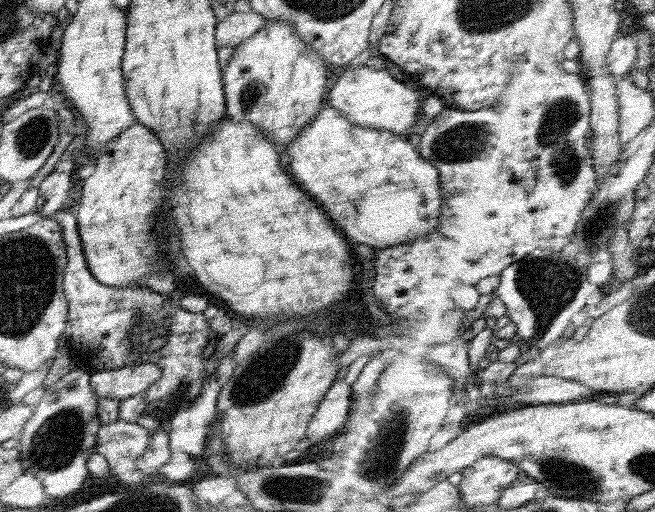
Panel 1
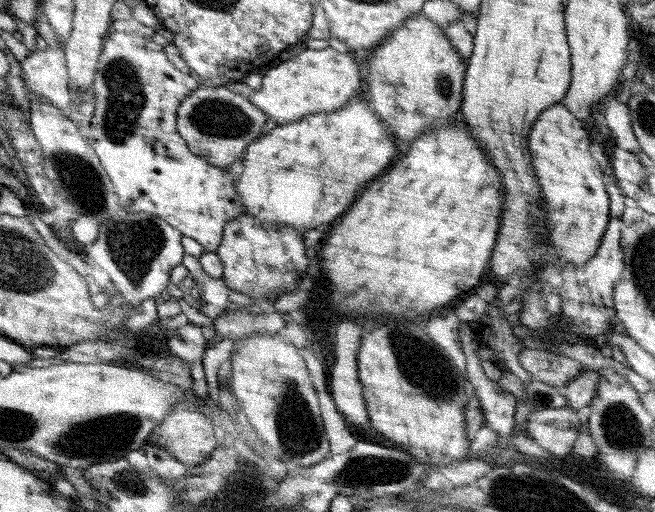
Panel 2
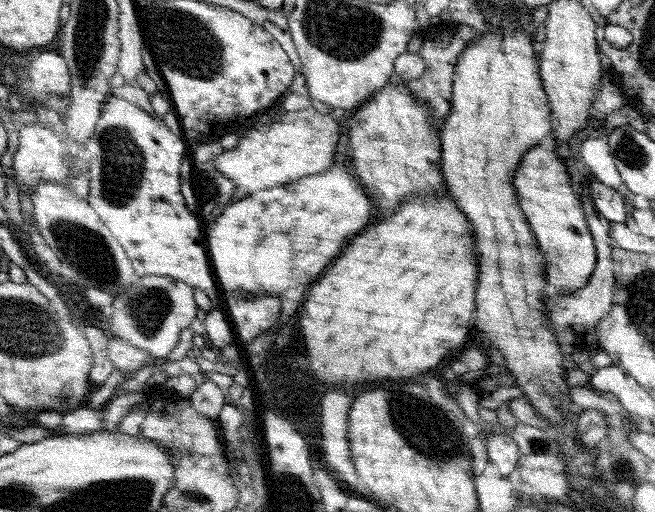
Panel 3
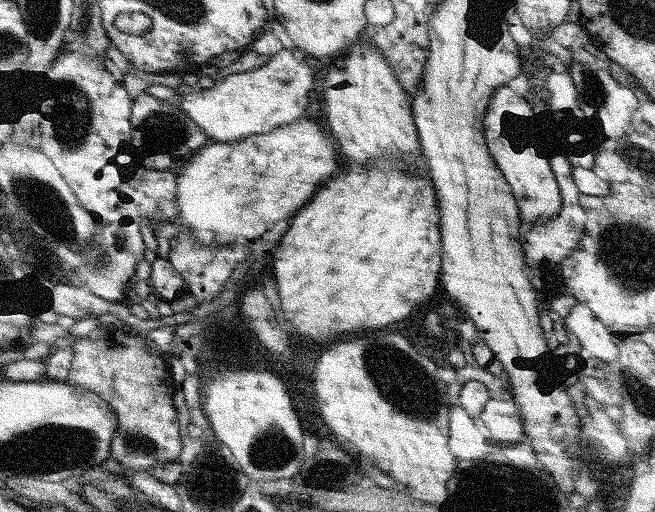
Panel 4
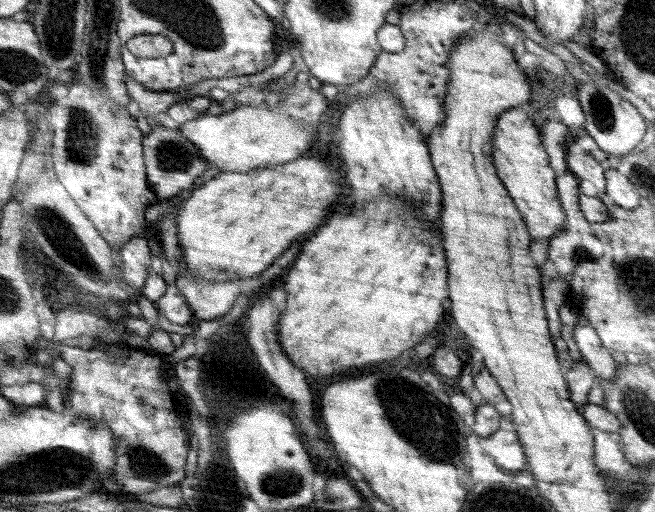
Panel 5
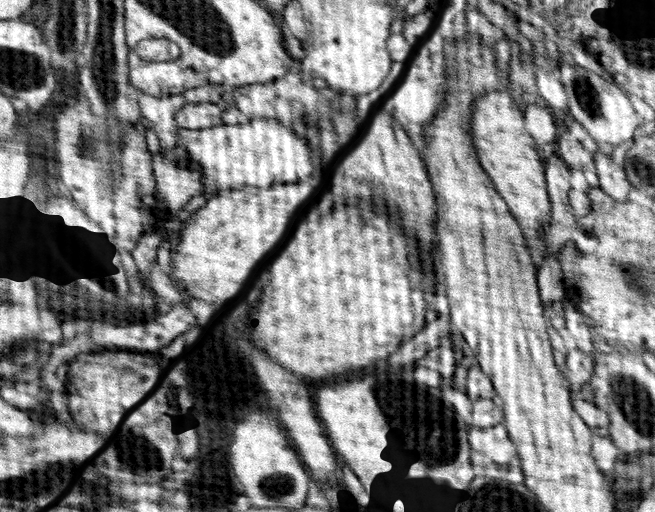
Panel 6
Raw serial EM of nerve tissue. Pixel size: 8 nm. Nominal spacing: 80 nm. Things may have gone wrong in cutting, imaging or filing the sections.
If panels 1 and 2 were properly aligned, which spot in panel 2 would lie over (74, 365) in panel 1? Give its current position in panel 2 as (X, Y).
(608, 353)

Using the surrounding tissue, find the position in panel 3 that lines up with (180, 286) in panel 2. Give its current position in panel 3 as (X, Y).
(194, 346)

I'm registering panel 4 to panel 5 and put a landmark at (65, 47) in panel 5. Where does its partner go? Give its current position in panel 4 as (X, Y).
(51, 25)

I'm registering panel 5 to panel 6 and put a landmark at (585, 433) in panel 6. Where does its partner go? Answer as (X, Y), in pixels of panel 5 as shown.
(588, 435)

